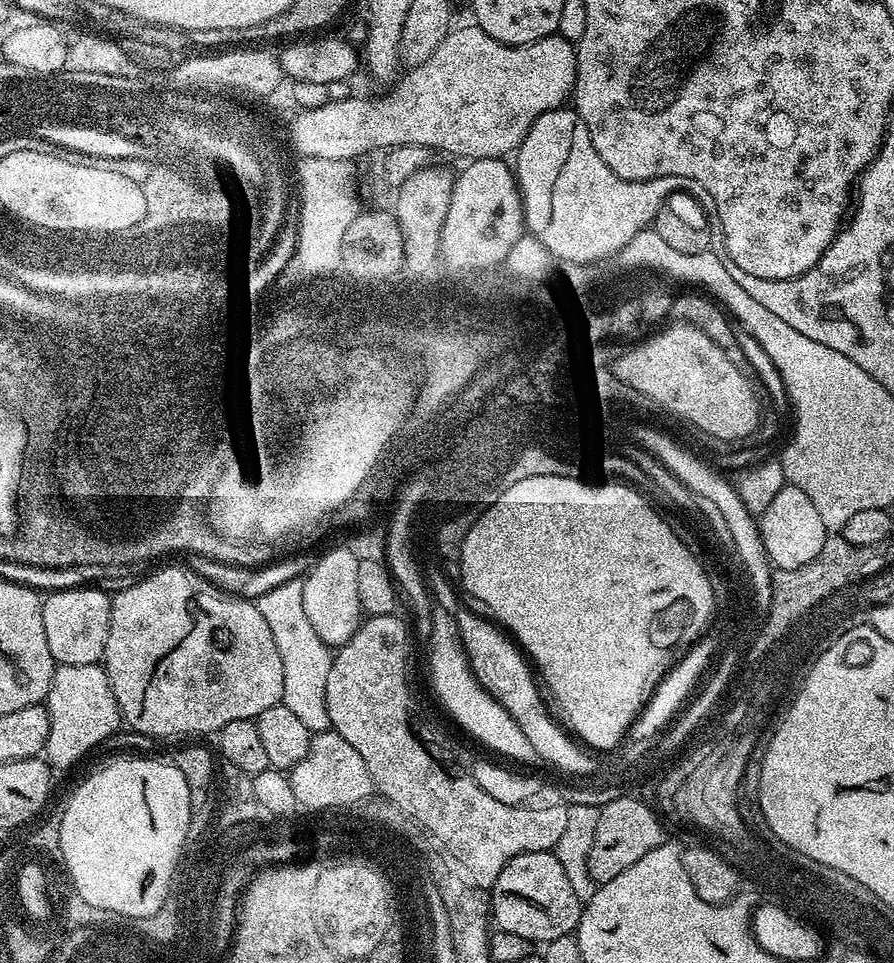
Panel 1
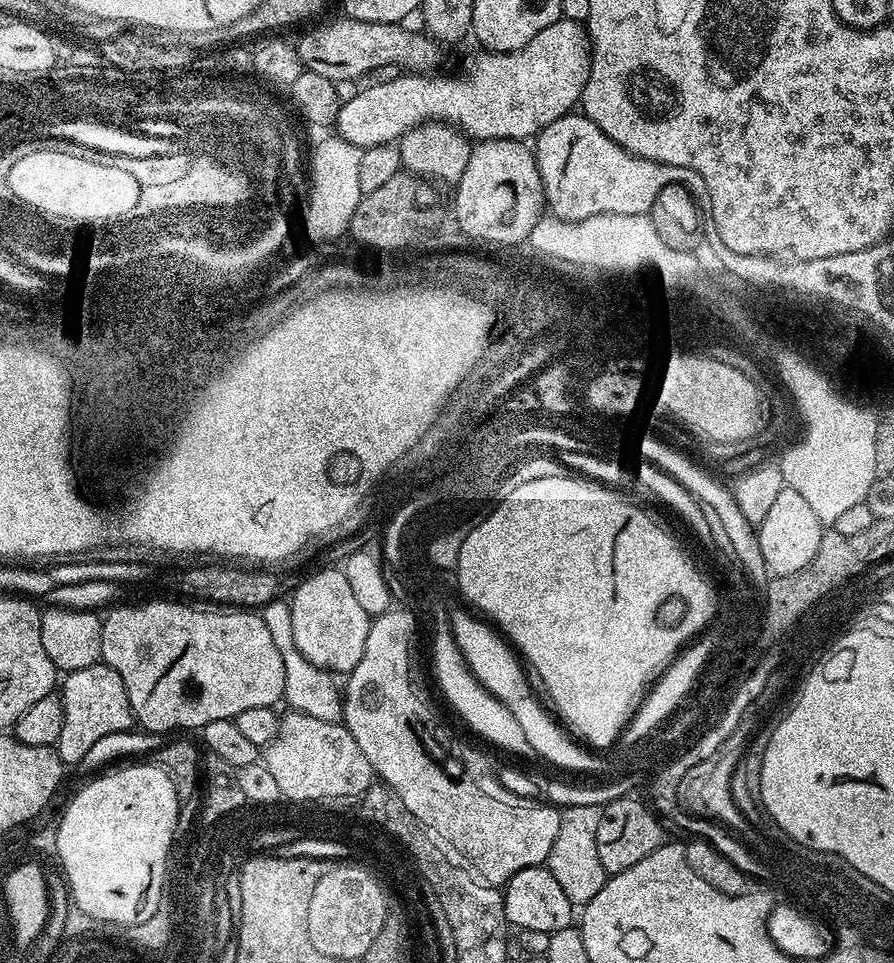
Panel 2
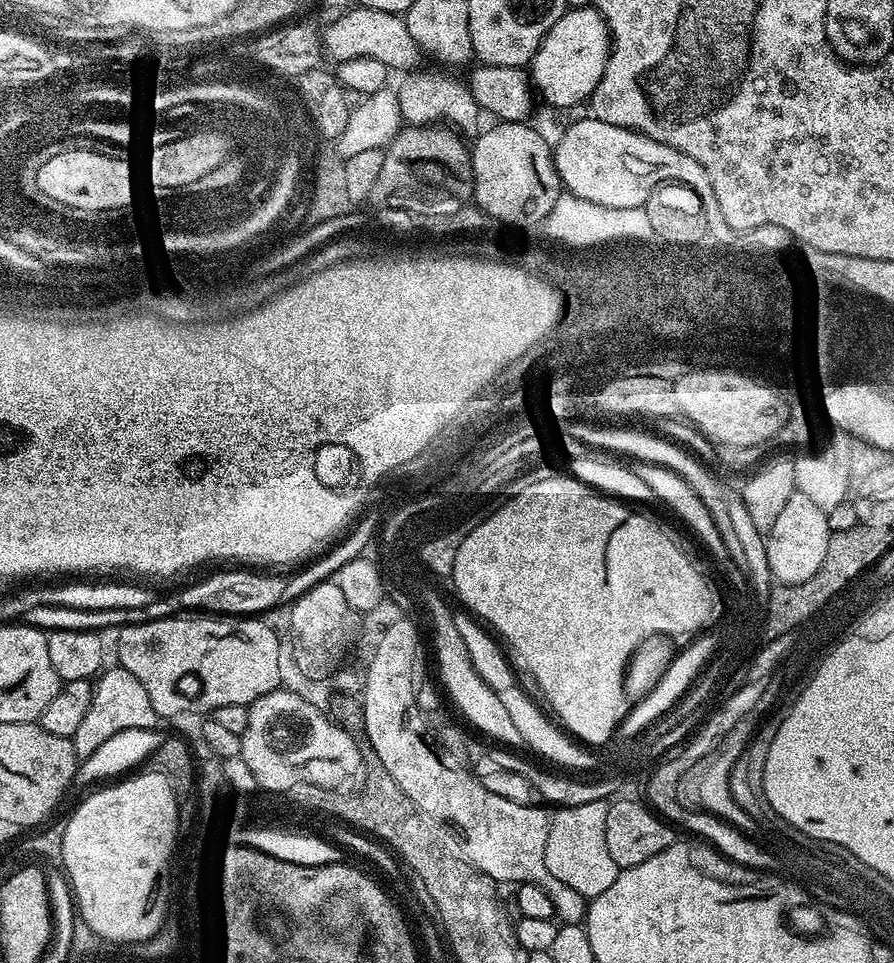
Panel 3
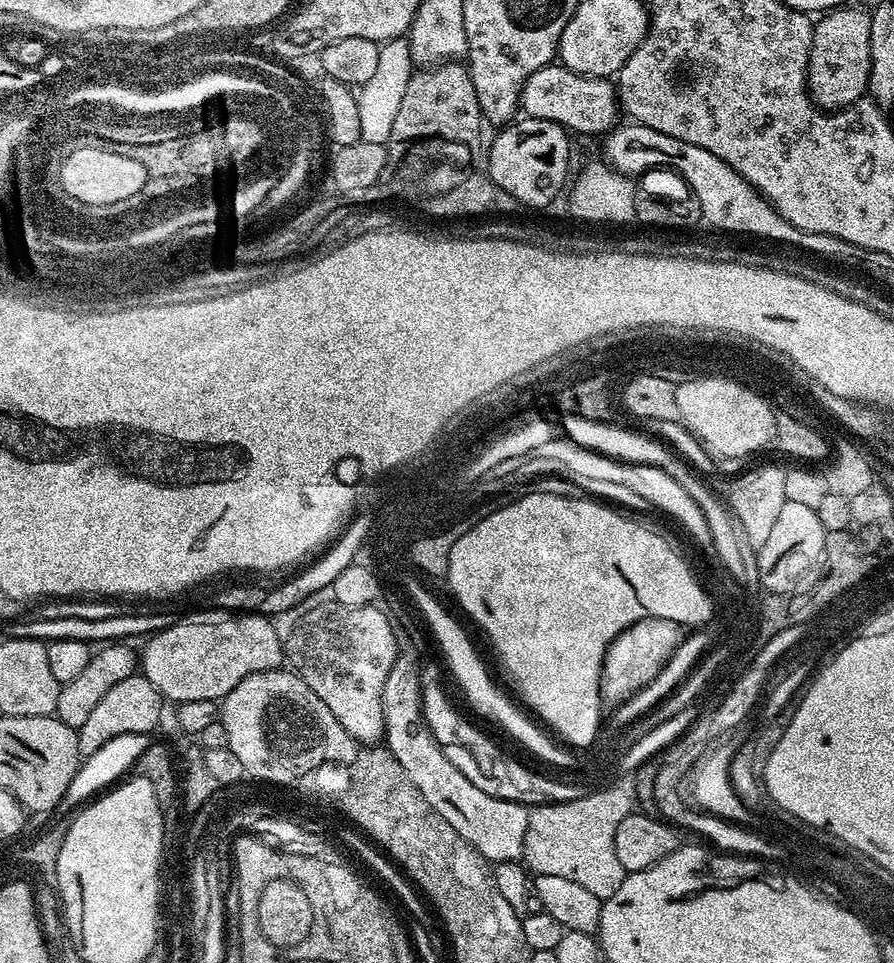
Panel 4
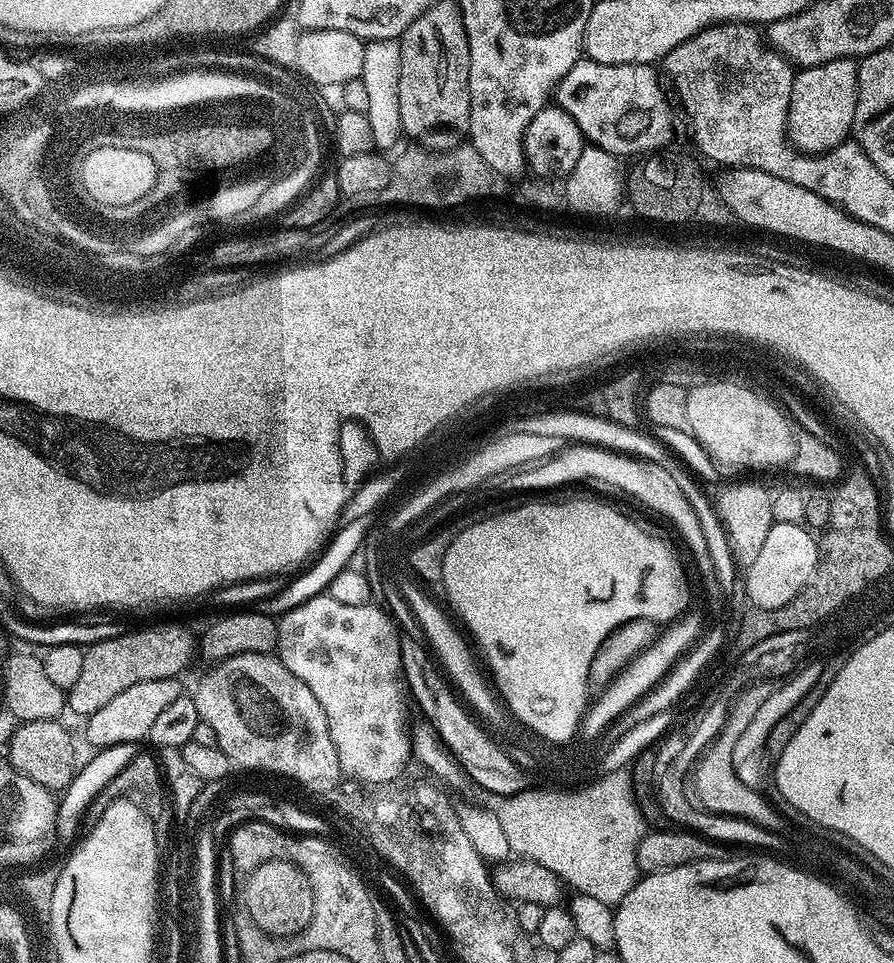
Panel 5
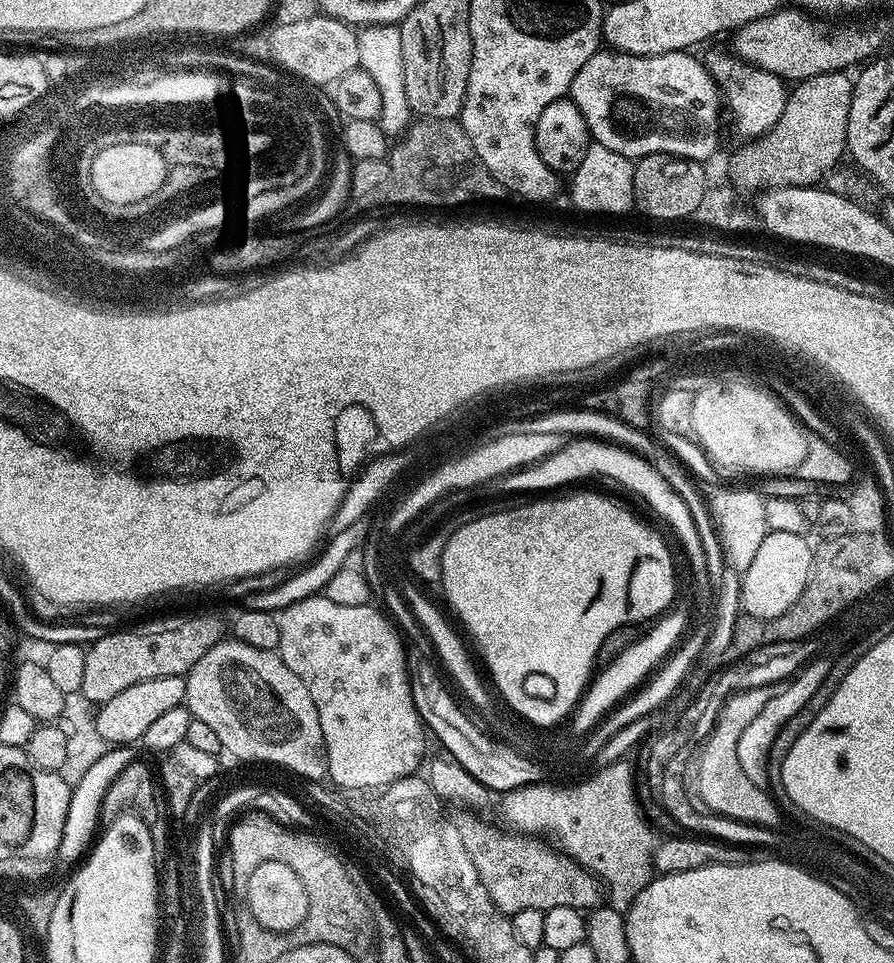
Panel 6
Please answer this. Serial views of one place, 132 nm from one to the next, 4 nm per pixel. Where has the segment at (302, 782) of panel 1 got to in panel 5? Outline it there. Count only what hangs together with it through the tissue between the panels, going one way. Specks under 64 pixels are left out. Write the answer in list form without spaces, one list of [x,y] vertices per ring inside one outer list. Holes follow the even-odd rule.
[[[247,652],[246,654],[238,654],[221,660],[215,666],[209,668],[212,669],[201,678],[200,685],[196,688],[194,703],[200,719],[210,722],[214,734],[218,734],[216,747],[227,748],[228,752],[235,756],[236,760],[240,760],[242,764],[263,765],[264,774],[277,772],[278,775],[284,776],[289,781],[293,781],[295,776],[310,782],[314,780],[319,783],[333,781],[333,777],[338,773],[340,762],[338,760],[338,750],[334,750],[334,738],[330,738],[330,726],[326,714],[322,710],[322,706],[318,706],[318,698],[314,698],[310,686],[306,686],[306,682],[302,682],[302,678],[294,678],[294,674],[290,674],[290,670],[286,670],[286,666],[280,661],[279,655],[266,652]]]

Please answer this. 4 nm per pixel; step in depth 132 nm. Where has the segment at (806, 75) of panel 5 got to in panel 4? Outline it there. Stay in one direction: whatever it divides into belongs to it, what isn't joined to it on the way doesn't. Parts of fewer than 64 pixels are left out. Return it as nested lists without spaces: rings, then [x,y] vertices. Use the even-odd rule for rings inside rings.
[[[841,6],[833,8],[815,21],[812,33],[812,49],[808,59],[808,94],[813,104],[825,110],[848,108],[868,92],[868,79],[872,73],[870,56],[870,26],[872,17],[860,8]]]

